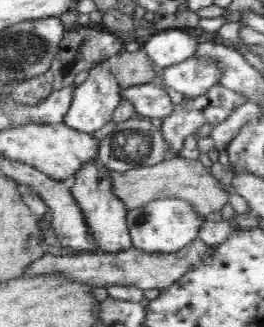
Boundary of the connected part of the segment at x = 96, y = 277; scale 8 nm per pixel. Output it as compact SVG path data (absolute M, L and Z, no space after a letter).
M196 239L188 246L172 253L146 253L135 247L116 255L102 252L84 252L76 255L63 253L61 256L56 256L46 251L41 258L34 260L23 271L23 276L34 277L34 275L57 273L76 279L78 283L93 283L93 285L104 288L111 285L134 285L142 291L145 289L165 290L169 285L177 282L190 268L201 264L203 259L211 254L210 248L211 246L201 239Z

